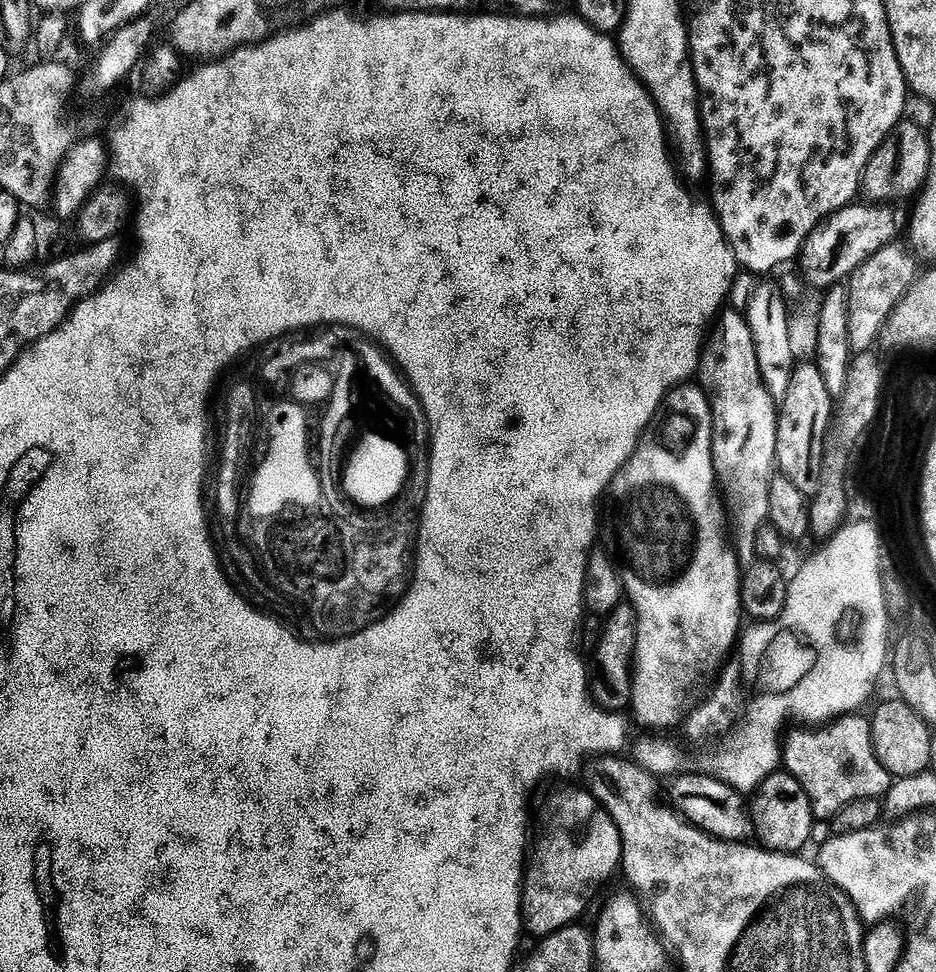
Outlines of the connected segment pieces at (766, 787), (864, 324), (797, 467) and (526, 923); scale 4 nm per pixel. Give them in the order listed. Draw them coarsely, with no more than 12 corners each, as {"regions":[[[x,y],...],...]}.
{"regions":[[[787,770],[750,800],[751,827],[772,852],[796,854],[812,803]],[[893,242],[846,284],[849,342],[867,352],[918,279]],[[815,362],[793,367],[776,418],[776,467],[822,486],[818,441],[834,400]],[[591,791],[548,804],[522,885],[522,924],[577,923],[621,867],[620,831]]]}

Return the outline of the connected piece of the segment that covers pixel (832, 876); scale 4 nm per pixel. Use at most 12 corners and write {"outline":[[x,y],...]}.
{"outline":[[888,828],[833,835],[820,871],[872,926],[920,884]]}

